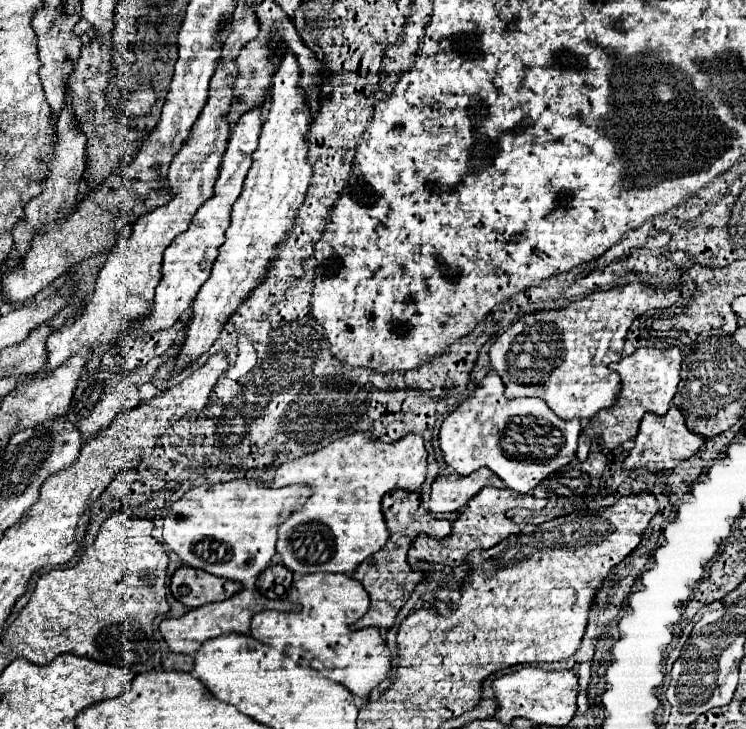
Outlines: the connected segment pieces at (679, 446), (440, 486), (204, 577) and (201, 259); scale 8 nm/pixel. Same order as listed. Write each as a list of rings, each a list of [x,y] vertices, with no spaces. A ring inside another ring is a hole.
[[[670,408],[666,416],[654,416],[654,414],[646,414],[642,424],[640,424],[640,432],[636,436],[636,446],[630,452],[630,456],[624,460],[624,470],[636,470],[636,468],[646,468],[648,472],[662,472],[662,470],[670,470],[674,468],[678,462],[688,460],[692,454],[698,452],[698,448],[704,444],[704,438],[698,434],[692,434],[686,424],[684,424],[684,416],[680,414],[678,408]]]
[[[480,468],[470,476],[436,476],[432,482],[432,494],[430,494],[430,510],[432,512],[456,512],[470,498],[474,498],[484,486],[504,486],[504,482],[488,468]]]
[[[182,566],[180,570],[174,572],[170,590],[172,590],[172,596],[180,600],[184,606],[198,608],[198,606],[204,606],[210,602],[222,602],[234,596],[238,590],[242,590],[242,582],[218,578],[198,568]]]
[[[262,108],[260,110],[250,110],[248,114],[244,114],[238,122],[238,126],[234,126],[234,132],[228,140],[228,150],[224,154],[222,160],[222,168],[220,168],[220,176],[216,180],[214,186],[214,196],[202,204],[202,208],[196,212],[190,228],[176,236],[174,242],[166,248],[164,252],[164,262],[162,262],[162,282],[156,286],[156,300],[154,300],[154,310],[152,314],[138,322],[136,326],[130,328],[130,336],[140,336],[140,334],[148,334],[154,330],[164,330],[164,328],[172,328],[180,316],[190,308],[192,300],[196,298],[200,286],[208,280],[210,272],[212,272],[212,264],[218,256],[218,248],[224,244],[224,232],[230,226],[230,212],[232,206],[236,202],[236,198],[242,192],[242,184],[244,178],[250,170],[252,164],[252,154],[258,146],[258,136],[260,136],[260,128],[262,128]]]

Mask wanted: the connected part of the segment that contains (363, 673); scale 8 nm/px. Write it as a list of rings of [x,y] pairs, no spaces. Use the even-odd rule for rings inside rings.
[[[316,572],[294,578],[288,596],[292,602],[302,604],[302,610],[264,610],[252,618],[250,636],[266,646],[284,650],[288,656],[296,656],[304,666],[314,668],[318,676],[340,682],[352,694],[366,700],[388,678],[392,668],[392,654],[386,648],[378,628],[354,630],[350,626],[352,614],[366,614],[370,606],[370,598],[364,586],[348,574]]]

